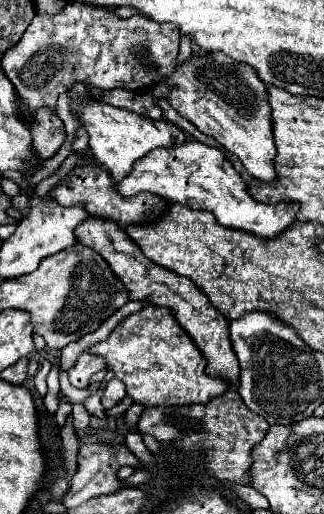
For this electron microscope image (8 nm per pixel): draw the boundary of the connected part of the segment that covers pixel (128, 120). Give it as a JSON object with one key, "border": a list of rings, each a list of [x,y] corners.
{"border":[[[72,102],[72,110],[80,118],[80,122],[86,126],[90,136],[90,150],[94,158],[104,164],[110,170],[110,176],[114,182],[124,180],[134,162],[148,154],[154,148],[172,148],[186,142],[184,132],[166,120],[152,120],[142,114],[134,114],[130,110],[122,110],[104,102]]]}

